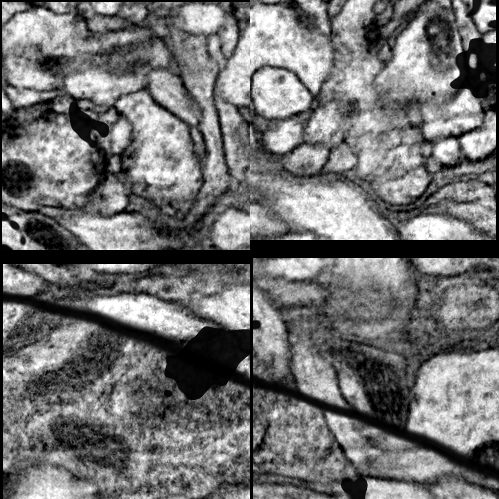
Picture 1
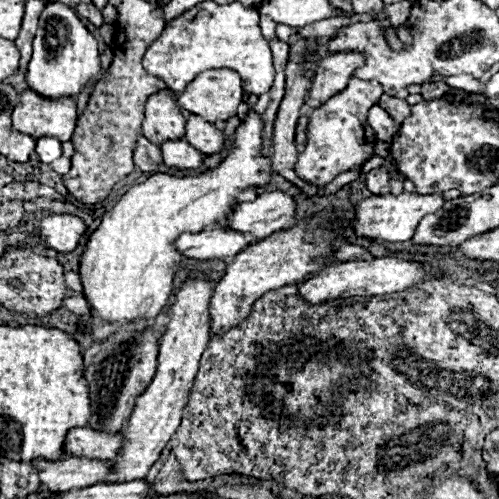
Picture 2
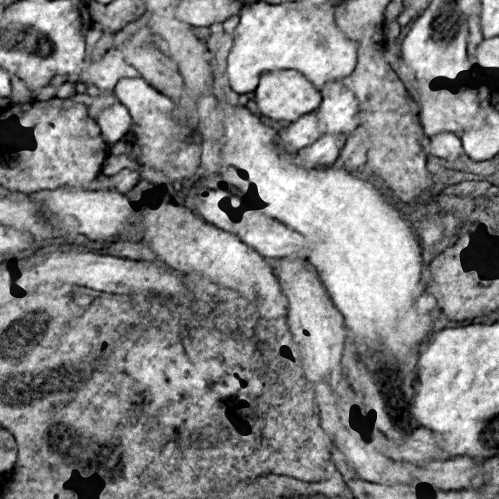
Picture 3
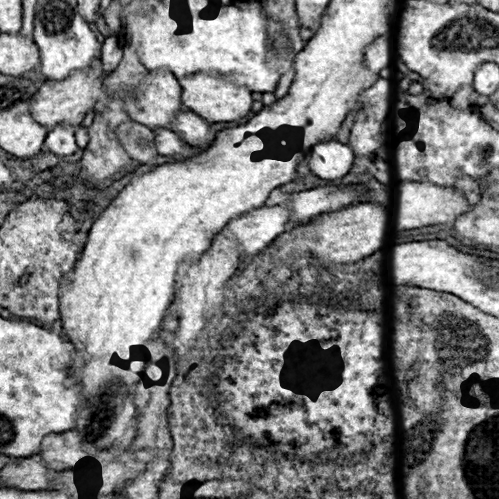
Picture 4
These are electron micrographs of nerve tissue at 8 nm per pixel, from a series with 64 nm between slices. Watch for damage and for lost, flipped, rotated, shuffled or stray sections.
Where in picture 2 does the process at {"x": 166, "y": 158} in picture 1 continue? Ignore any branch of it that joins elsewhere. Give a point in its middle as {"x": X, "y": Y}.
{"x": 338, "y": 141}

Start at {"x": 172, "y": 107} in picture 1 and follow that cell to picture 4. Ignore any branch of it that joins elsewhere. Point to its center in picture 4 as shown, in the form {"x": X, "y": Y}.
{"x": 380, "y": 54}

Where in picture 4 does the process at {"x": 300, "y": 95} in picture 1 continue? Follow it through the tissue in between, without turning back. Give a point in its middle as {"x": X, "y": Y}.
{"x": 212, "y": 99}

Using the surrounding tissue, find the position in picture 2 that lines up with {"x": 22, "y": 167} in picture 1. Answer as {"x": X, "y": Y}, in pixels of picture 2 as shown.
{"x": 473, "y": 151}

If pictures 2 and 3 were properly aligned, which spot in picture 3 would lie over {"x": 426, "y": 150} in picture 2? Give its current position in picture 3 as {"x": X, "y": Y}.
{"x": 72, "y": 150}

